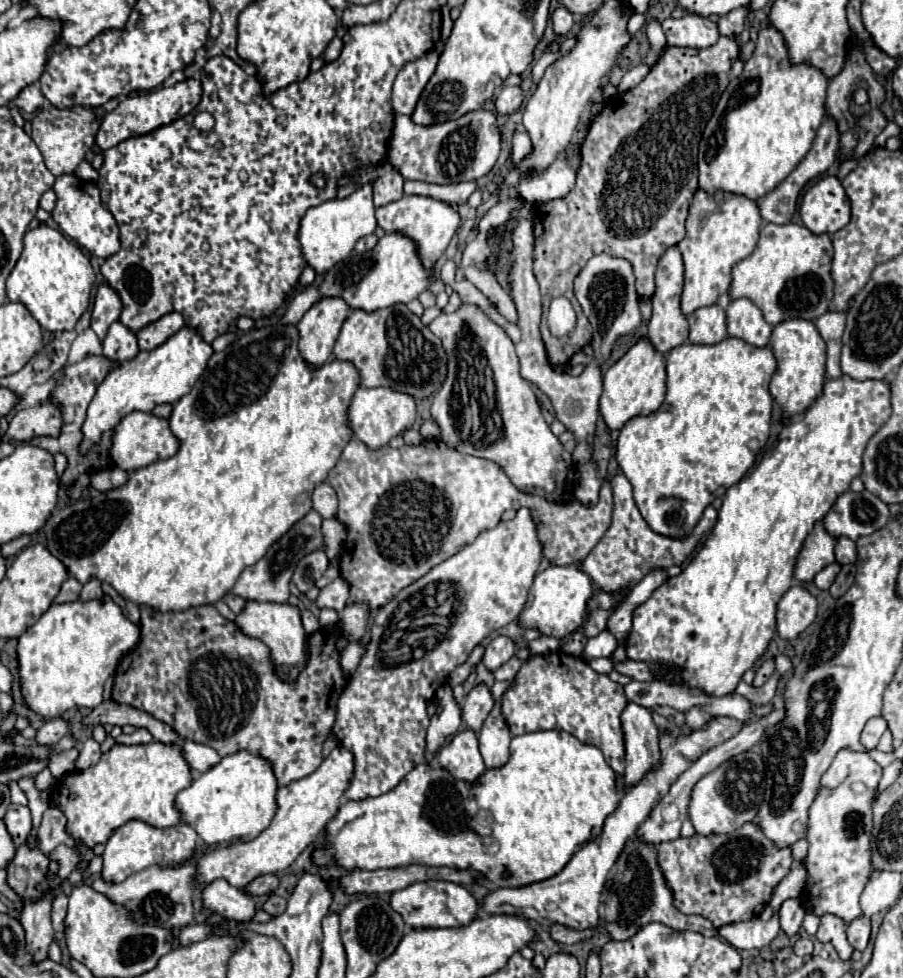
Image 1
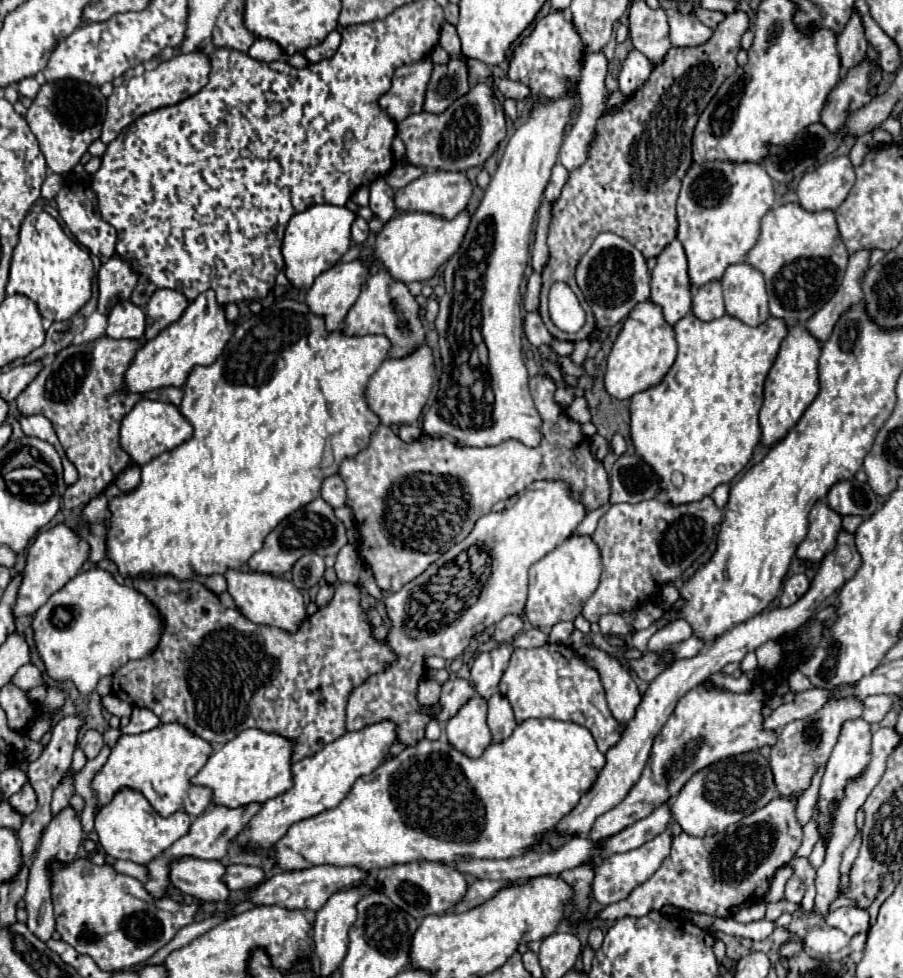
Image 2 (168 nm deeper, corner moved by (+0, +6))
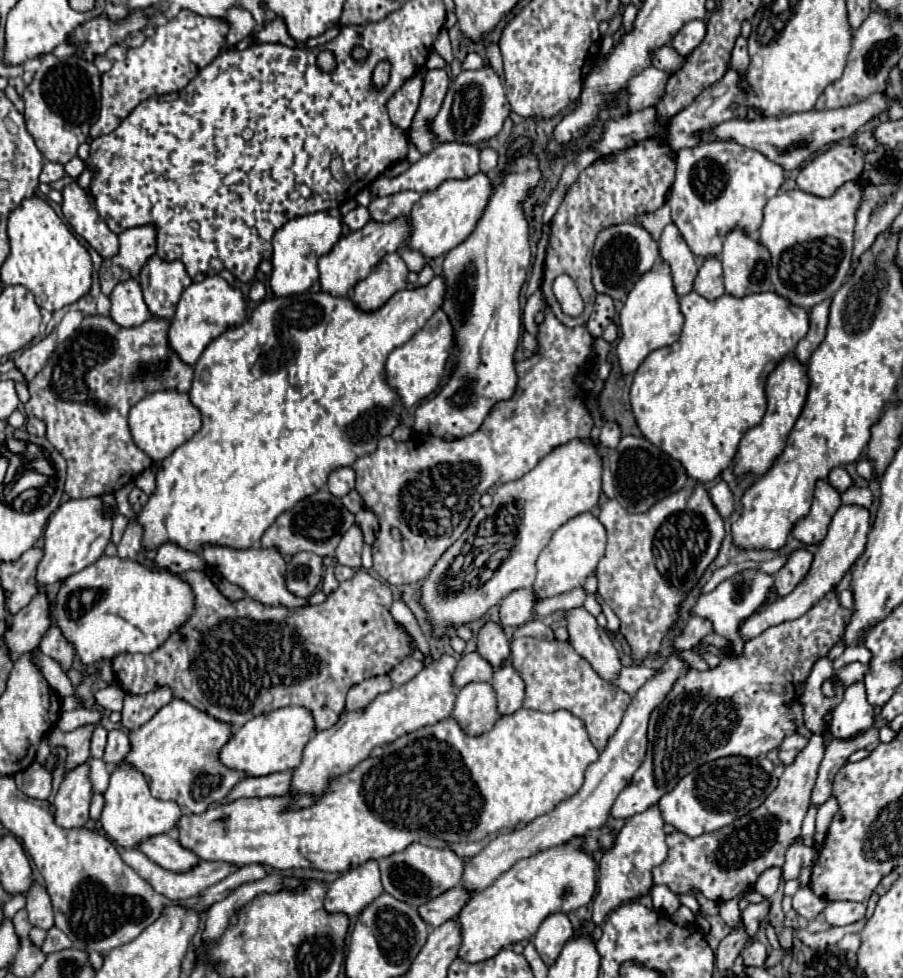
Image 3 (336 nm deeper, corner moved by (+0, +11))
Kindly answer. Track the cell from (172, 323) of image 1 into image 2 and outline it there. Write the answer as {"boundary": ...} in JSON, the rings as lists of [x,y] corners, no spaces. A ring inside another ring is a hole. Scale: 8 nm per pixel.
{"boundary":[[[160,288],[156,290],[144,312],[146,312],[146,340],[156,338],[164,328],[168,328],[172,322],[176,322],[182,312],[186,310],[188,300],[180,290],[170,290],[170,288]]]}

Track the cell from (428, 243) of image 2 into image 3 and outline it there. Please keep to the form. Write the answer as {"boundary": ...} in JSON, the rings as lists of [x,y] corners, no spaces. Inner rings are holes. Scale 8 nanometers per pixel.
{"boundary":[[[476,173],[474,177],[468,177],[464,181],[458,179],[444,181],[436,191],[424,193],[414,203],[412,213],[408,215],[410,223],[410,239],[406,241],[408,247],[424,255],[426,259],[446,255],[450,249],[454,249],[472,233],[490,195],[492,195],[492,185],[484,173]]]}

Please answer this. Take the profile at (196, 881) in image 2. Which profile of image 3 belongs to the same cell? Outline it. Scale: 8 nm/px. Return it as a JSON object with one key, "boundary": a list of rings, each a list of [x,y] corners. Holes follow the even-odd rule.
{"boundary":[[[170,835],[150,837],[138,849],[146,857],[150,857],[154,863],[158,863],[160,867],[164,867],[168,871],[174,871],[174,873],[186,873],[186,871],[190,871],[192,867],[196,867],[200,863],[198,855],[194,855],[194,851],[184,849]]]}

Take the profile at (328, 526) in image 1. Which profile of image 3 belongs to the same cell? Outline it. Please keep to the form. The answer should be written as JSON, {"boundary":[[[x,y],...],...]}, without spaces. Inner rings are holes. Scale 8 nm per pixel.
{"boundary":[[[350,491],[350,493],[342,499],[342,503],[344,503],[344,507],[346,507],[350,513],[358,513],[358,511],[362,509],[362,499],[360,499],[360,495],[358,495],[356,491]]]}

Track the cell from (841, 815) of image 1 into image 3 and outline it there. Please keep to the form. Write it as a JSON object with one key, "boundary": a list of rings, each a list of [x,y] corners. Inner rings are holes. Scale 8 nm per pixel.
{"boundary":[[[864,683],[850,685],[842,703],[832,715],[832,735],[836,739],[852,739],[866,733],[874,725],[874,707],[866,701]]]}

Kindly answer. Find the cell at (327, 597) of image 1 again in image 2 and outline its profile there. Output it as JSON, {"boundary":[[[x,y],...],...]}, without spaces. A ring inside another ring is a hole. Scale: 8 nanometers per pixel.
{"boundary":[[[346,544],[338,556],[336,556],[336,574],[338,574],[338,582],[358,582],[360,570],[362,570],[362,558],[356,550],[356,546]]]}

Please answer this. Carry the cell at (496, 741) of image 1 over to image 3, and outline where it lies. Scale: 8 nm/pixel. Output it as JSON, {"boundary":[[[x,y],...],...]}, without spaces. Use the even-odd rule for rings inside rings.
{"boundary":[[[506,665],[494,673],[492,687],[496,691],[496,701],[498,701],[498,711],[500,715],[512,715],[522,707],[524,699],[524,683],[514,671],[514,667]]]}

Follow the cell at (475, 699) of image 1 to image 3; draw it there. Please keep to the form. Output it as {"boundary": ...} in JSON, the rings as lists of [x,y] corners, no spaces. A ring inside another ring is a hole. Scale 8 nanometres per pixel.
{"boundary":[[[486,623],[486,625],[480,629],[476,653],[482,655],[482,659],[486,659],[494,669],[504,667],[504,663],[506,663],[508,657],[510,657],[510,641],[508,641],[508,637],[504,635],[504,631],[502,631],[500,625]]]}

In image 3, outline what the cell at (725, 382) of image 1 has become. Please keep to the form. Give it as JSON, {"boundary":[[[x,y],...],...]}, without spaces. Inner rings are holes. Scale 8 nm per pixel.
{"boundary":[[[690,291],[680,299],[680,311],[684,315],[680,339],[670,347],[650,353],[638,367],[630,387],[630,403],[642,435],[650,439],[654,447],[678,459],[686,467],[690,479],[710,483],[734,463],[742,435],[762,421],[766,411],[766,379],[808,333],[808,311],[788,303],[772,291],[746,295],[742,299],[722,295],[716,301],[708,301]]]}

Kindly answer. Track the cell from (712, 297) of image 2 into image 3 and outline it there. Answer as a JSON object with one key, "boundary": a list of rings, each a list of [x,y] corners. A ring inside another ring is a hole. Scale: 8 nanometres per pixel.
{"boundary":[[[704,259],[700,271],[694,279],[694,291],[698,291],[698,295],[702,295],[704,299],[718,299],[724,295],[720,261]]]}

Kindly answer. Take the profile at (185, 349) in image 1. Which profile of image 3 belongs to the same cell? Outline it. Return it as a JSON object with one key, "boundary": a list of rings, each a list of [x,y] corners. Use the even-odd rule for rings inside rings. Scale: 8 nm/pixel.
{"boundary":[[[220,275],[206,277],[200,283],[192,283],[190,287],[184,289],[178,305],[176,305],[176,315],[170,321],[168,329],[168,343],[174,353],[186,363],[194,365],[202,351],[226,329],[230,327],[240,327],[246,319],[246,301],[242,293],[236,287],[230,287]]]}

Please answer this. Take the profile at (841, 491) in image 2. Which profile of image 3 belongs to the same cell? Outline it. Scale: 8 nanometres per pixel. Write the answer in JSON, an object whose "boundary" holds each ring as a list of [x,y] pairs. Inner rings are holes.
{"boundary":[[[836,467],[830,471],[828,475],[828,483],[838,491],[838,493],[844,493],[846,489],[850,489],[854,485],[854,479],[848,475],[848,471],[844,467]]]}

